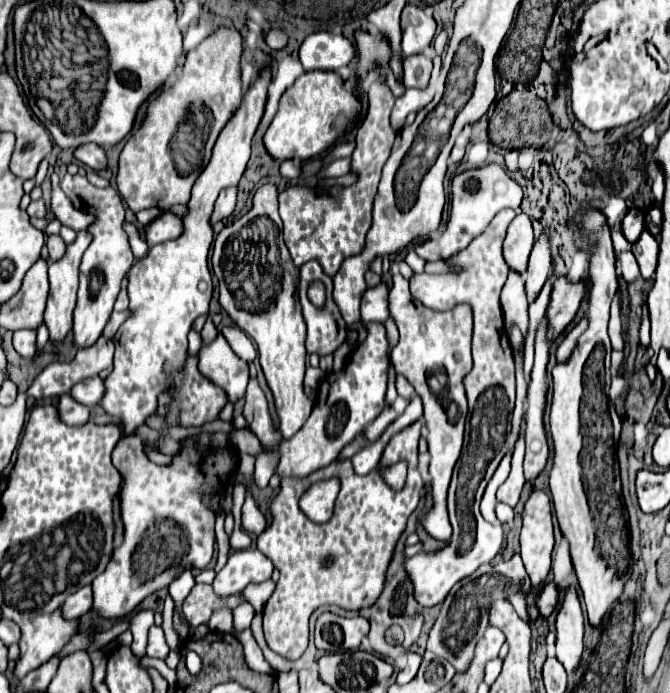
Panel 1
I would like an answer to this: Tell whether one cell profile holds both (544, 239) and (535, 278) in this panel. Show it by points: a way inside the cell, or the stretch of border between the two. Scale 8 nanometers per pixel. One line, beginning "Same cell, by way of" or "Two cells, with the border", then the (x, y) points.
Same cell, by way of (540, 259)

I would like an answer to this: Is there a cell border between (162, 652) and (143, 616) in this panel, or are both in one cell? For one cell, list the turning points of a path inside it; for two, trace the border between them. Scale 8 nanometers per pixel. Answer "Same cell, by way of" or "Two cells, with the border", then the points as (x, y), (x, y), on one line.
Two cells, with the border (145, 656), (148, 644), (149, 630), (150, 627), (152, 627), (152, 625), (155, 624)

